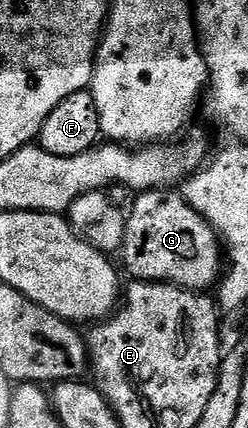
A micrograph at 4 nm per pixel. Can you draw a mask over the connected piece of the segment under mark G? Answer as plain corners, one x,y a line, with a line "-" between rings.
142,190
133,198
124,243
118,251
119,257
124,257
127,277
138,282
170,282
183,290
211,291
222,270
222,247
216,229
190,208
183,193

